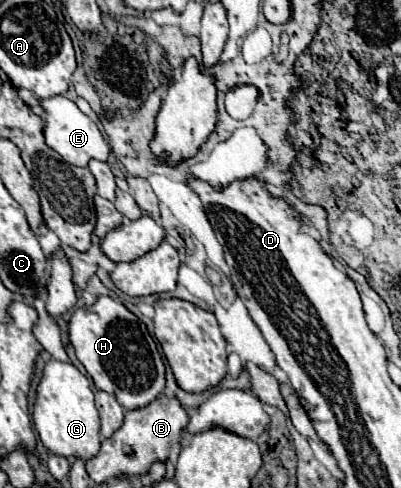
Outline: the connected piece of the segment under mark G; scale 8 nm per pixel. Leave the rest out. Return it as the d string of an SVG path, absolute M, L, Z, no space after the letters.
M49 359L43 367L33 405L33 423L43 445L63 457L89 459L99 453L99 413L89 379L73 365Z

